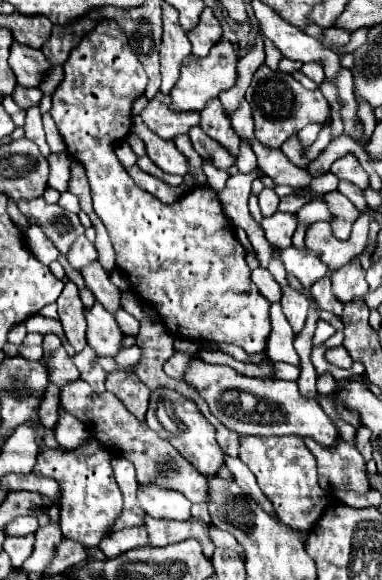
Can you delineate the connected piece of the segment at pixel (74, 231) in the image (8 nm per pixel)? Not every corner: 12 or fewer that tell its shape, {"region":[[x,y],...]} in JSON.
{"region":[[43,198],[19,200],[61,254],[85,232],[79,216]]}

